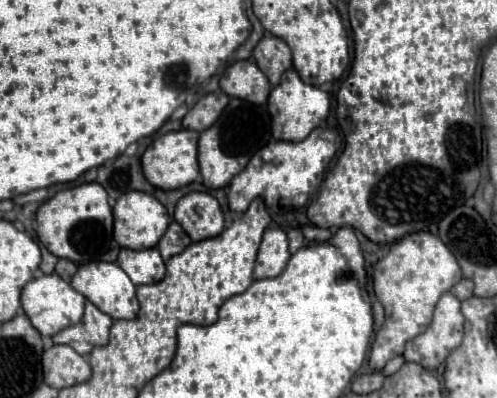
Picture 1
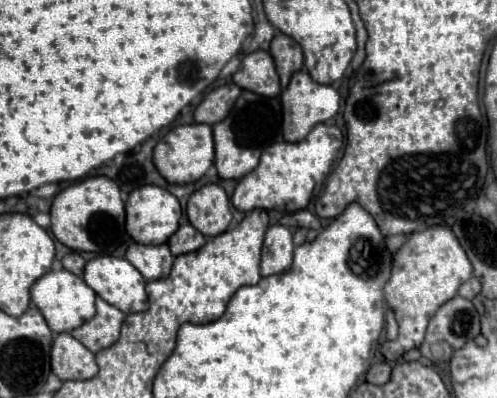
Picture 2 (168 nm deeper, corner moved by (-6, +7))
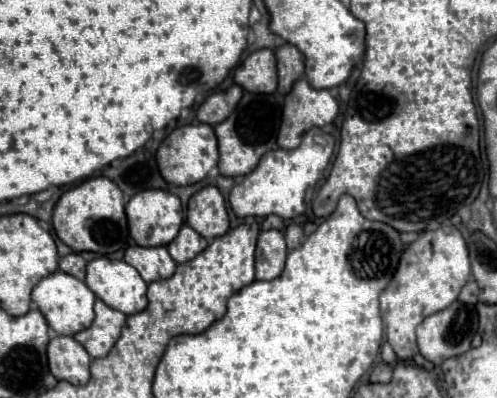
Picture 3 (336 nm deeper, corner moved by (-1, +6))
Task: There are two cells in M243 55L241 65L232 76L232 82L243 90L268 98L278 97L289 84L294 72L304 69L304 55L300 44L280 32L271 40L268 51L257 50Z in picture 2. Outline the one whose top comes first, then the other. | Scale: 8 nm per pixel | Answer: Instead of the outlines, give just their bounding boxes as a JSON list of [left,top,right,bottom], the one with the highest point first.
[[268,32,304,89],[232,50,282,98]]

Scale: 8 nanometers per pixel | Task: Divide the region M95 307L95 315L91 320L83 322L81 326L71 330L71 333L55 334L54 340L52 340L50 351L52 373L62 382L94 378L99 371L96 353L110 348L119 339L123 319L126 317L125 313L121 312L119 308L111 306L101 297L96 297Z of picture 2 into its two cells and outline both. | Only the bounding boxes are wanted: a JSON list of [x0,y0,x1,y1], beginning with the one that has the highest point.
[[71,297,126,353],[50,333,99,380]]

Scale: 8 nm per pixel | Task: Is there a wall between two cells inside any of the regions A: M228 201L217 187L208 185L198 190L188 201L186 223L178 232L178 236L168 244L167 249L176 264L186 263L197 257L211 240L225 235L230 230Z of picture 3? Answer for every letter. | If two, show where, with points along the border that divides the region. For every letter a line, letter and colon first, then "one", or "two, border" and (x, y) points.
A: two, border (185, 223), (197, 231), (209, 241)

